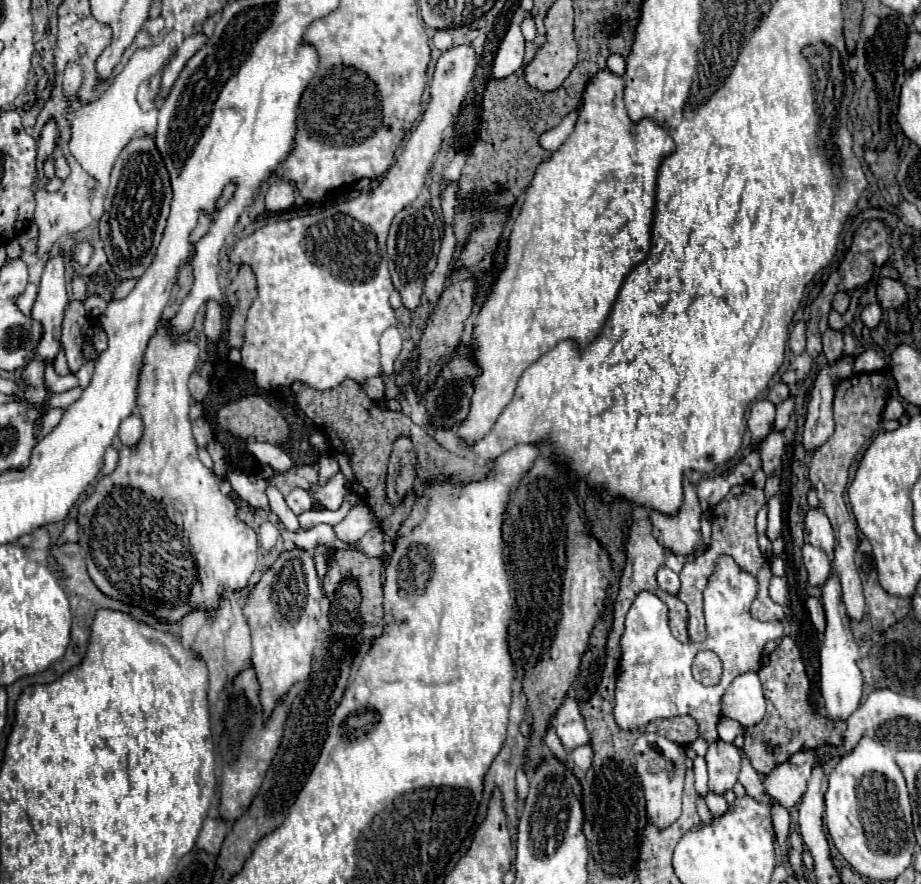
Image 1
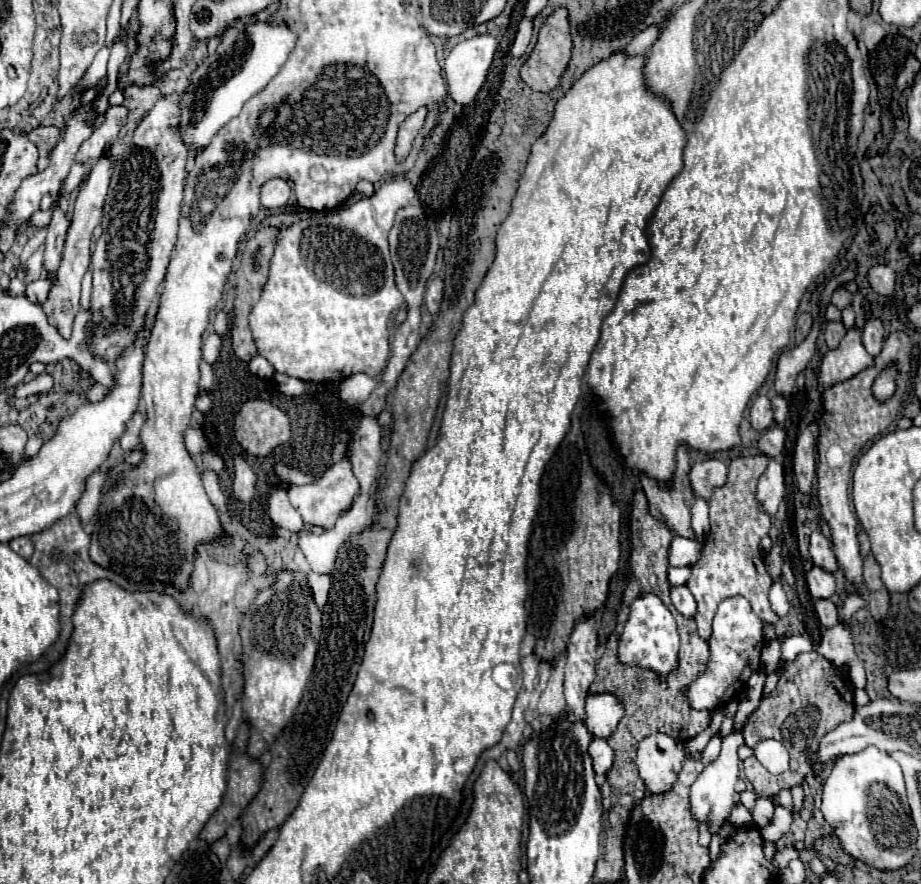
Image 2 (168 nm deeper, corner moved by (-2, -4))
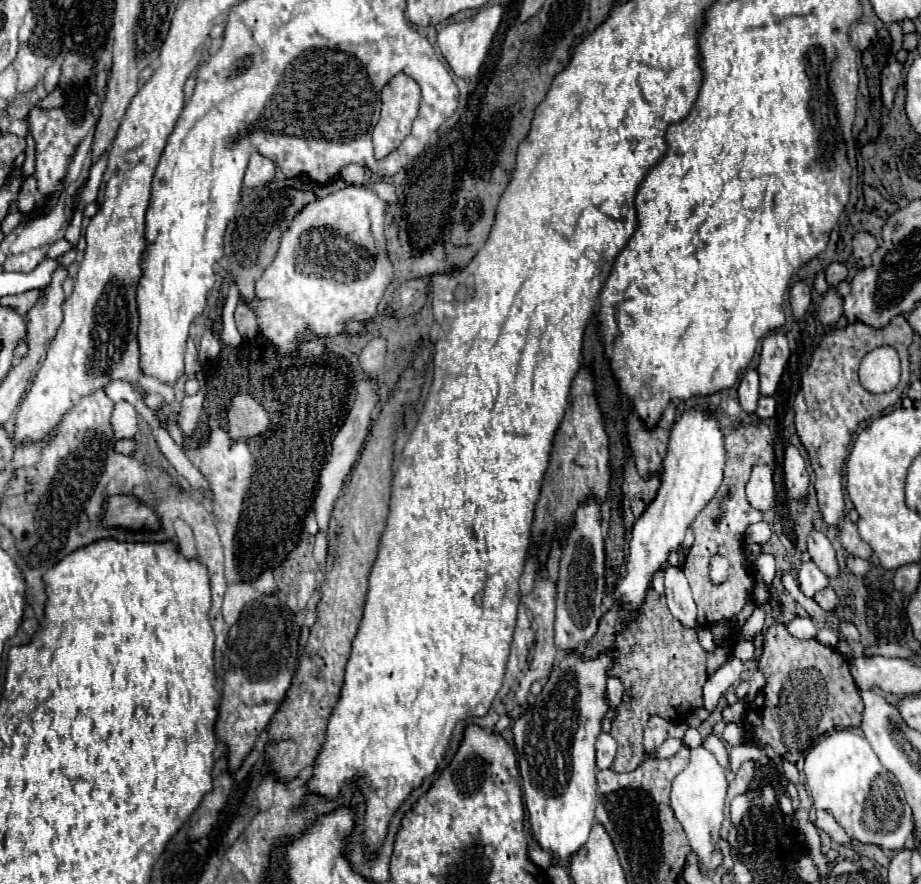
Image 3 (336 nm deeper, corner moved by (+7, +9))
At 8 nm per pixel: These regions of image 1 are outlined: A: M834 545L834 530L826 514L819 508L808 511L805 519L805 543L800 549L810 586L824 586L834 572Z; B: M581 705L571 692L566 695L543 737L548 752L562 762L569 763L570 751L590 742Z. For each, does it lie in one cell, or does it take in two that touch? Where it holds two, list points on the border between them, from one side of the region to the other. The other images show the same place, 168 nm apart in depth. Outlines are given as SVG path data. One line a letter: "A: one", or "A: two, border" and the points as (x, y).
A: two, border (805, 543), (807, 542), (819, 547), (831, 560)
B: two, border (551, 724), (561, 744), (569, 752)

